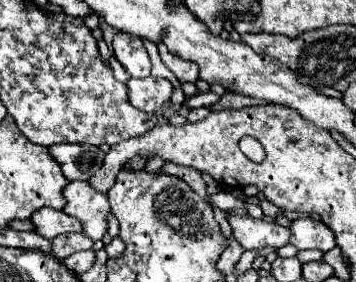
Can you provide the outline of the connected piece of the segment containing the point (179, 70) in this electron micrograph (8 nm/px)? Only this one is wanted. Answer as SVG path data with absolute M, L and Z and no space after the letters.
M158 45L160 57L164 61L164 65L176 75L176 79L180 83L184 81L196 81L198 79L198 69L196 65L192 65L192 61L180 61L180 57L172 57L172 53L168 53L168 49L164 49L164 45Z

